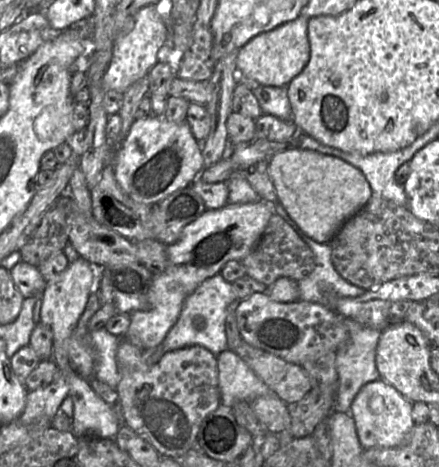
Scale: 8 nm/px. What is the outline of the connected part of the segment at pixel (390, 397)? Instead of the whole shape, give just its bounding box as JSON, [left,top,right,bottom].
[347,379,414,449]

